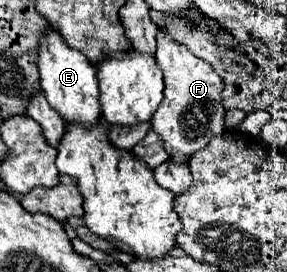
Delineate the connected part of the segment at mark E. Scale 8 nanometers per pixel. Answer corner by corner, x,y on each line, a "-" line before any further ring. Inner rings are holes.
49,25
45,35
39,39
37,47
37,67
39,67
39,83
47,95
49,105
61,113
65,121
93,125
101,117
99,107
99,85
97,85
97,69
95,65
77,49
69,47
57,27

